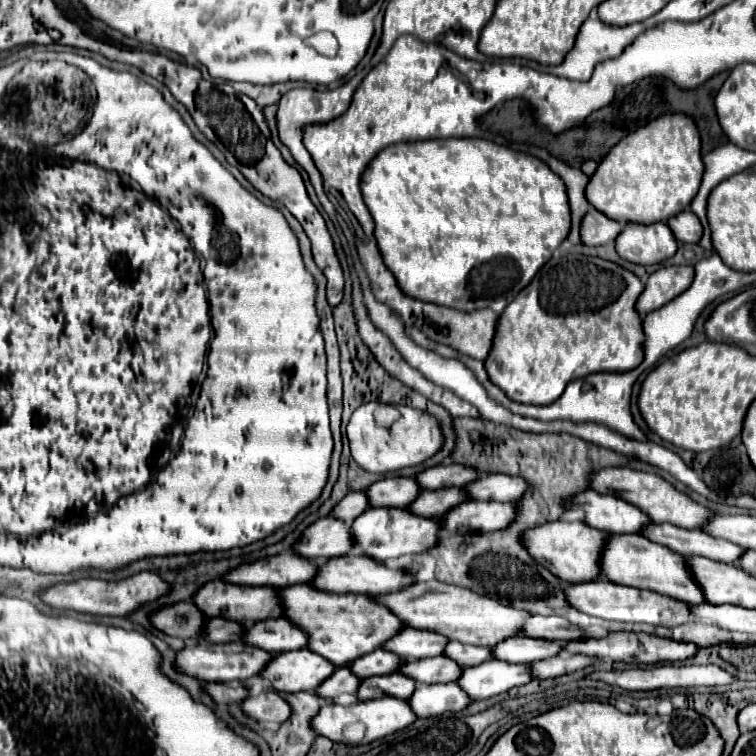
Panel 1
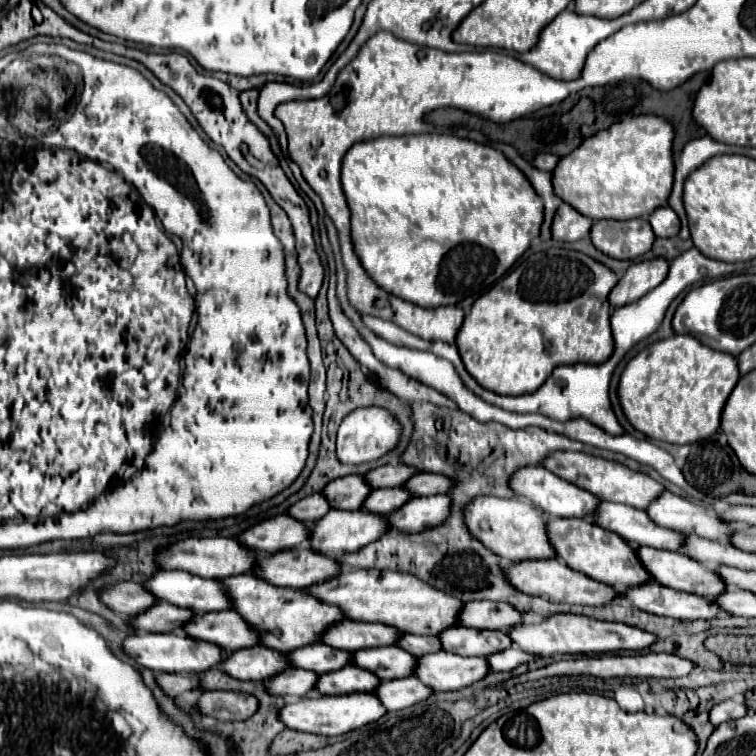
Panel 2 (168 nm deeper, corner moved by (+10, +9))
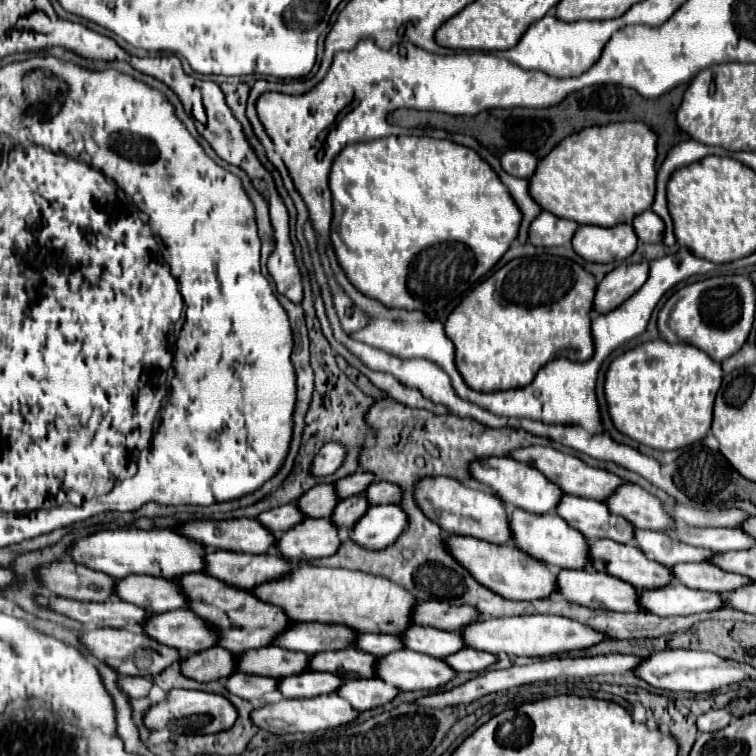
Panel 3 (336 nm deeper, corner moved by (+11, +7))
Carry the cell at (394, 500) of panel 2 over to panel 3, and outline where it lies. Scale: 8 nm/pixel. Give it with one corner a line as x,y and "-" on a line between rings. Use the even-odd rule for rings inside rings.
352,495
352,497
348,497
348,499
342,499
342,501
334,507
330,521
332,521
338,529
352,527
352,525
356,523
356,519
360,519
360,515
364,515
366,509
368,509
368,501
364,499
364,495

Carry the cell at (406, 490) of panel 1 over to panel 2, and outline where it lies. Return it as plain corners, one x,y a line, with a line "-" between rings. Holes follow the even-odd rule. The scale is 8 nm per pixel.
347,475
331,481
323,493
325,497
329,497
329,503
333,505
333,509
357,511
361,509
361,505
365,503
371,491
373,487
363,475

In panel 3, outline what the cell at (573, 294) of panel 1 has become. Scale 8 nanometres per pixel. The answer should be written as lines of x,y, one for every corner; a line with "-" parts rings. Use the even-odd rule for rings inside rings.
534,255
512,259
494,271
486,281
476,285
448,315
444,331
456,347
456,369
470,389
490,393
498,389
526,387
538,369
556,357
586,361
594,355
590,333
590,311
596,291
594,277
578,263
556,255

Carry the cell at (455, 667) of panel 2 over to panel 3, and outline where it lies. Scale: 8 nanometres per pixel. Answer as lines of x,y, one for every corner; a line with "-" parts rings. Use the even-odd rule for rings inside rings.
400,649
376,659
376,677
400,691
434,691
452,679
452,669
430,655

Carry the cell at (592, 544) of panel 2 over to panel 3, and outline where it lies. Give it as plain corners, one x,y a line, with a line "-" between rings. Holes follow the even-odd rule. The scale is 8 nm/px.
514,509
510,511
510,531
512,531
512,541
520,551
546,563
550,569
586,569
588,567
588,557
584,557
584,551
588,551
586,539
580,537
576,529
568,527
564,519
560,519
554,511
536,515
522,509

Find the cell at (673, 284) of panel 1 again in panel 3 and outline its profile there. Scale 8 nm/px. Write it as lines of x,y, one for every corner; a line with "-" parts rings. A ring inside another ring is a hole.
632,263
620,265
612,269
598,285
592,301
592,309
596,313
608,313
616,309
624,299
632,297
648,279
648,263

